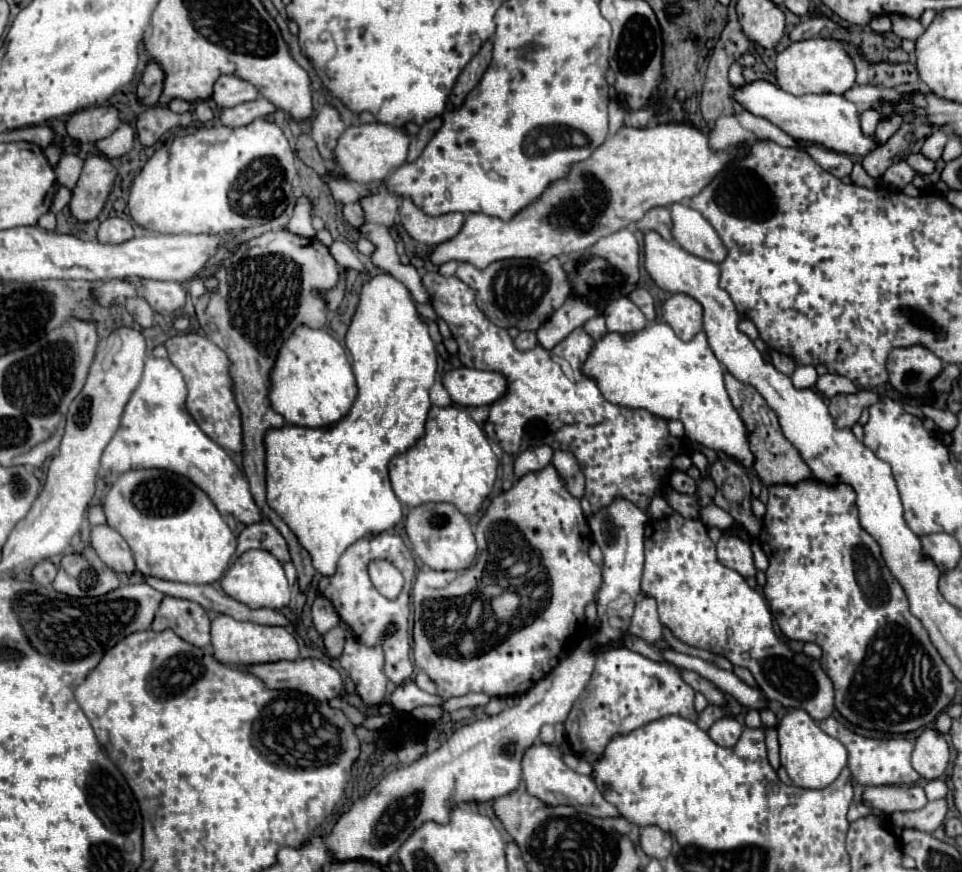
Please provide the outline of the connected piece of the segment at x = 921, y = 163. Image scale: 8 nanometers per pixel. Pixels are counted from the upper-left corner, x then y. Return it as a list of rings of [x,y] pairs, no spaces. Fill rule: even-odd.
[[[917,153],[917,155],[909,155],[905,161],[907,161],[917,173],[931,173],[931,171],[935,169],[935,163],[929,161],[929,159],[925,159],[921,153]]]

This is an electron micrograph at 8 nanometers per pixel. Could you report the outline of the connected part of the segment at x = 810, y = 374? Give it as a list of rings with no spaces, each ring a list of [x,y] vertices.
[[[801,365],[795,369],[795,373],[791,375],[791,381],[795,383],[795,387],[799,389],[807,389],[807,387],[815,387],[815,381],[817,381],[817,371],[815,367],[811,365]]]

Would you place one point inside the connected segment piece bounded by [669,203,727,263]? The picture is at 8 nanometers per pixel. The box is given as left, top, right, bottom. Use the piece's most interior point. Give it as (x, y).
(691, 230)

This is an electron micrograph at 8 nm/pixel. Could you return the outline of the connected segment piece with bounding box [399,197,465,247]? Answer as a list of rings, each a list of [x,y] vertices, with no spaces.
[[[409,197],[403,199],[399,217],[401,217],[401,225],[415,241],[427,243],[431,247],[455,237],[465,221],[463,213],[447,213],[447,215],[431,217],[423,213]]]

